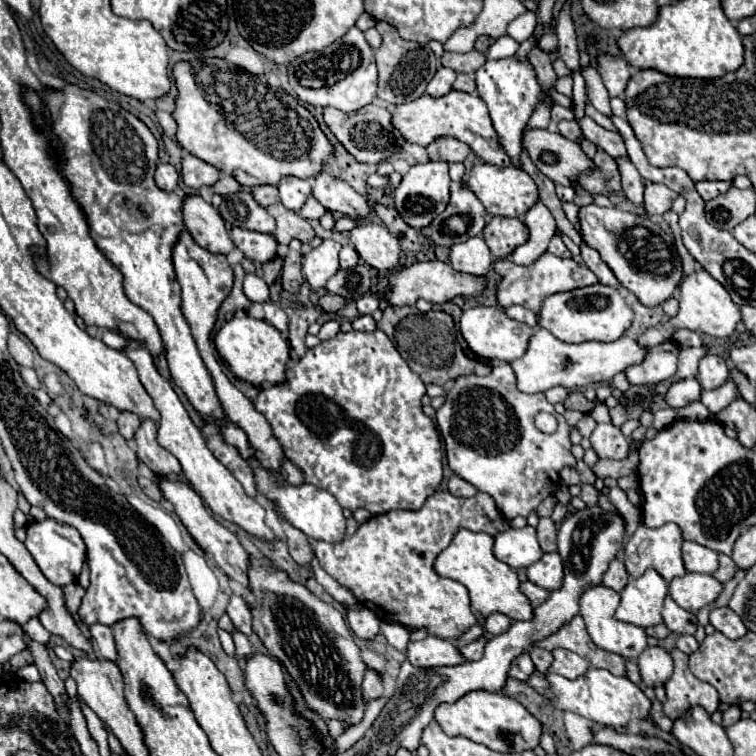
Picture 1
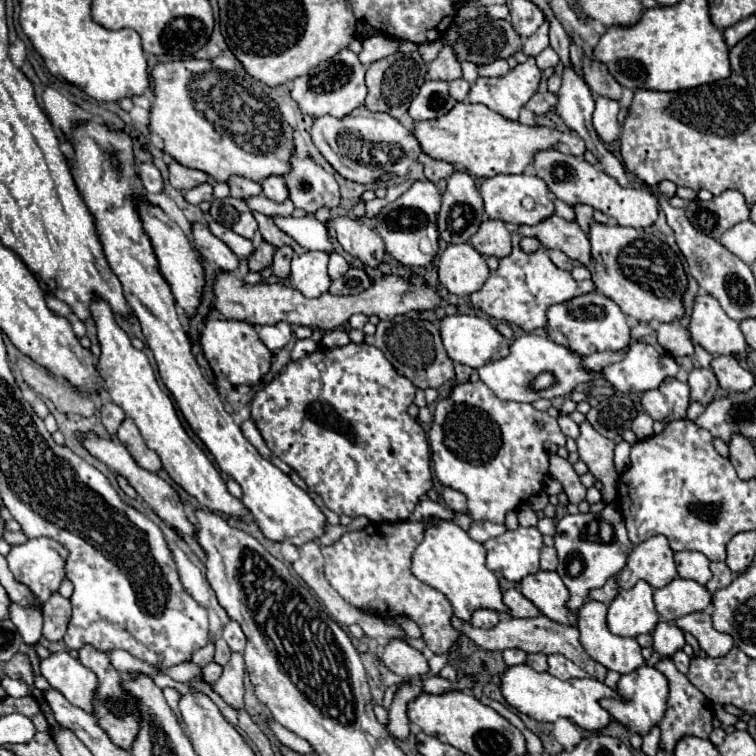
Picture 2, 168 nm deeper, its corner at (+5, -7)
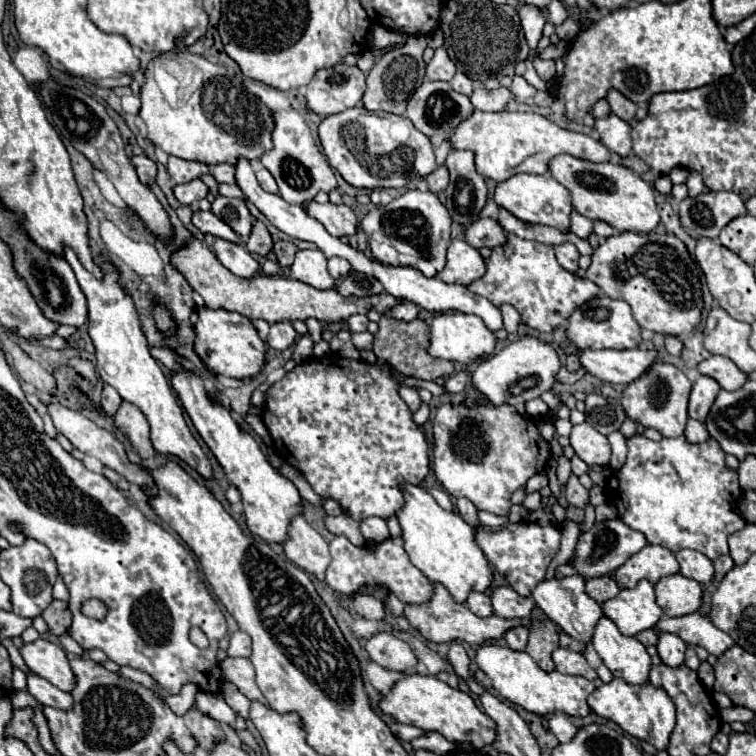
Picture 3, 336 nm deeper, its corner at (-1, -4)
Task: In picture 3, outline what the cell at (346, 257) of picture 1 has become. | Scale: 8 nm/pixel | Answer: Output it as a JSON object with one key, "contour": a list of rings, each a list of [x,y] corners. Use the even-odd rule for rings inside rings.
{"contour":[[[332,257],[328,259],[328,271],[334,279],[342,279],[348,275],[350,271],[350,263],[346,259],[340,259],[340,257]]]}

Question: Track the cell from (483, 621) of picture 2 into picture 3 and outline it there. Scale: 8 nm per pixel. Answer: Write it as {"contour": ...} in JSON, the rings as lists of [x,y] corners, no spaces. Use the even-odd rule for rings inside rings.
{"contour":[[[476,591],[470,593],[466,605],[468,605],[468,609],[470,609],[474,615],[478,615],[478,617],[490,617],[490,615],[494,615],[490,595],[486,595],[486,593],[476,593]]]}

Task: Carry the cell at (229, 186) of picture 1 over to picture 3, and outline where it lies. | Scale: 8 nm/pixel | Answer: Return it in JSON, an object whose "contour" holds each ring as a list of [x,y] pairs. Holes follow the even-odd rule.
{"contour":[[[194,179],[194,181],[186,183],[186,185],[176,185],[174,195],[176,195],[176,199],[180,203],[192,205],[194,201],[200,201],[200,199],[204,199],[208,195],[208,187],[200,179]]]}

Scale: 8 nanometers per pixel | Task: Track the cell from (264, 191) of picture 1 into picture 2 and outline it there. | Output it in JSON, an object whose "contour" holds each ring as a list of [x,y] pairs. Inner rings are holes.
{"contour":[[[230,176],[228,186],[230,186],[232,198],[248,198],[248,196],[256,196],[262,192],[258,182],[252,182],[252,180],[242,178],[242,176]]]}

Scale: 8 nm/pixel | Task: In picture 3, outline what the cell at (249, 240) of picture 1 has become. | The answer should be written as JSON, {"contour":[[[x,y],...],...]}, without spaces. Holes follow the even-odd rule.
{"contour":[[[196,211],[194,217],[192,217],[194,225],[206,233],[206,235],[214,235],[214,237],[222,237],[226,241],[234,241],[234,243],[240,243],[240,235],[236,235],[222,219],[218,219],[212,211],[204,213],[204,211]]]}

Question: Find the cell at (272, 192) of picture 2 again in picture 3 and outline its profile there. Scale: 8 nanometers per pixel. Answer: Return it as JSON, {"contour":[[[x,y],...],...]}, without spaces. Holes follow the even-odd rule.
{"contour":[[[252,161],[252,169],[254,169],[254,173],[256,173],[256,177],[258,177],[258,181],[260,181],[260,185],[262,185],[264,191],[278,193],[278,185],[276,185],[272,173],[260,161]]]}

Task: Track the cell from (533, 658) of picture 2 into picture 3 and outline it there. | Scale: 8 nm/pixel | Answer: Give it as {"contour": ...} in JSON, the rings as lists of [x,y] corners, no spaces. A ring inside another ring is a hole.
{"contour":[[[536,607],[530,615],[532,619],[532,629],[530,629],[530,639],[526,645],[526,653],[544,669],[544,671],[554,671],[554,661],[552,661],[552,651],[558,647],[558,635],[556,635],[556,625],[542,615],[542,611]]]}

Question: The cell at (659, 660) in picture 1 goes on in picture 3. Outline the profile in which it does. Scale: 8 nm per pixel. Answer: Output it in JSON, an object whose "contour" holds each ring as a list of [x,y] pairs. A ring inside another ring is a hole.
{"contour":[[[612,679],[606,685],[600,685],[590,697],[588,705],[592,711],[600,717],[612,719],[622,727],[622,731],[634,735],[636,739],[644,739],[652,743],[656,749],[666,749],[668,737],[676,725],[676,709],[674,701],[670,701],[670,695],[664,689],[654,687],[650,681],[642,685],[630,685],[622,679]]]}

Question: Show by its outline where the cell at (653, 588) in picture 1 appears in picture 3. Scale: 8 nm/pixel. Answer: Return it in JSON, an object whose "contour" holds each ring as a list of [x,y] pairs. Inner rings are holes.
{"contour":[[[642,579],[634,589],[622,589],[604,605],[604,615],[610,617],[622,635],[636,635],[644,629],[654,629],[662,617],[662,609],[654,599],[654,585]]]}

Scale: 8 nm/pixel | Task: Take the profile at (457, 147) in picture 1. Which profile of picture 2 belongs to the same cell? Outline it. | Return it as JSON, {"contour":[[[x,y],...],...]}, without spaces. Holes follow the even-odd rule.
{"contour":[[[434,160],[434,162],[424,166],[426,180],[430,180],[434,184],[438,184],[442,178],[448,178],[452,172],[454,172],[454,166],[448,162],[442,162],[442,160]]]}

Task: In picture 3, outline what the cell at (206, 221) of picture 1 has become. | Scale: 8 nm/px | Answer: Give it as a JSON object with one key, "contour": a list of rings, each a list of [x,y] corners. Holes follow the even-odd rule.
{"contour":[[[214,237],[212,251],[218,257],[218,261],[238,277],[254,277],[260,267],[258,261],[254,261],[254,257],[244,247],[234,245],[226,239]]]}

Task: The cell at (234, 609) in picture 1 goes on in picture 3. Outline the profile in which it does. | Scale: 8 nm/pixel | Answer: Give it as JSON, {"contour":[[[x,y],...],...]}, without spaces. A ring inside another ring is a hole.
{"contour":[[[236,631],[234,635],[230,635],[230,647],[228,647],[230,657],[250,657],[250,651],[252,651],[252,641],[248,633]]]}

